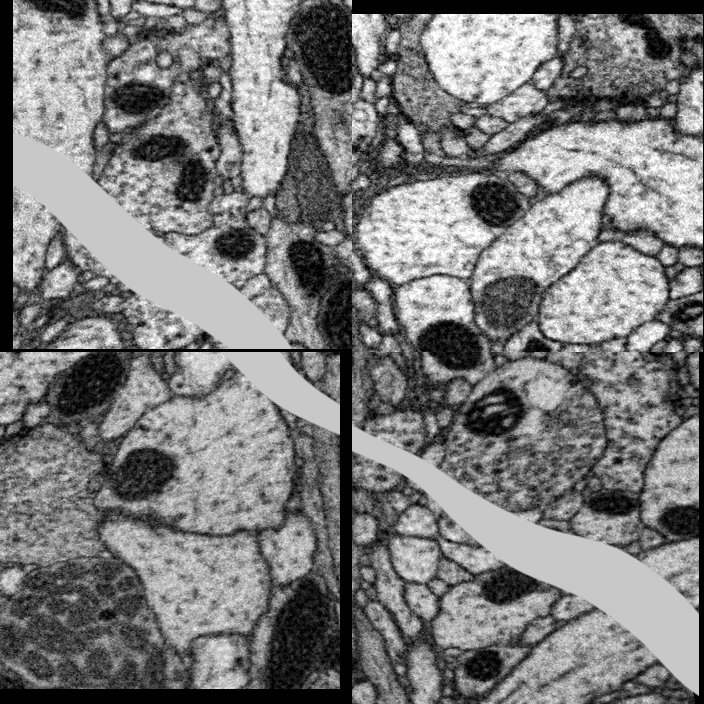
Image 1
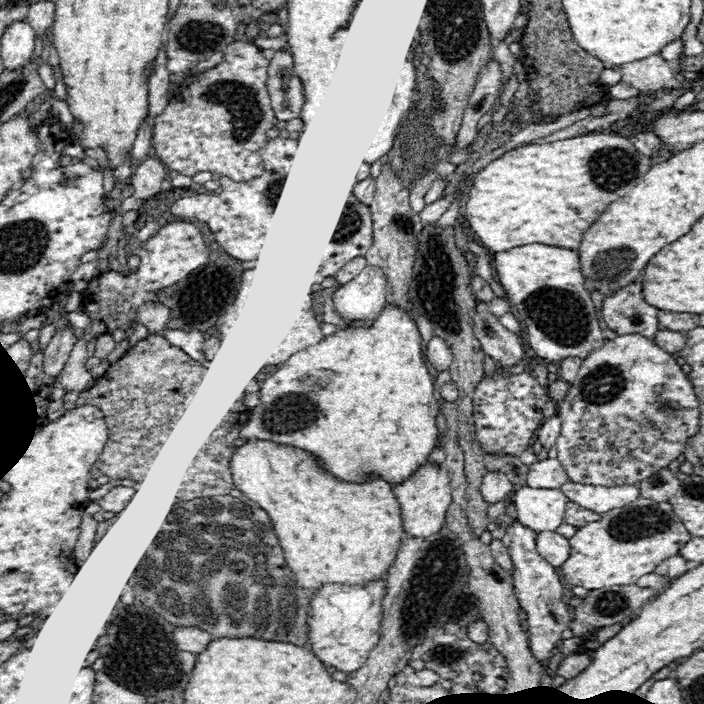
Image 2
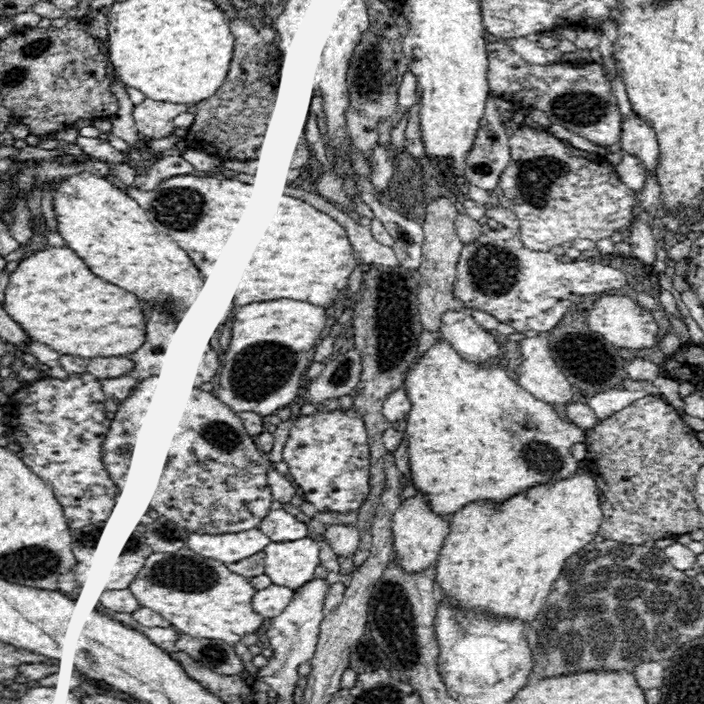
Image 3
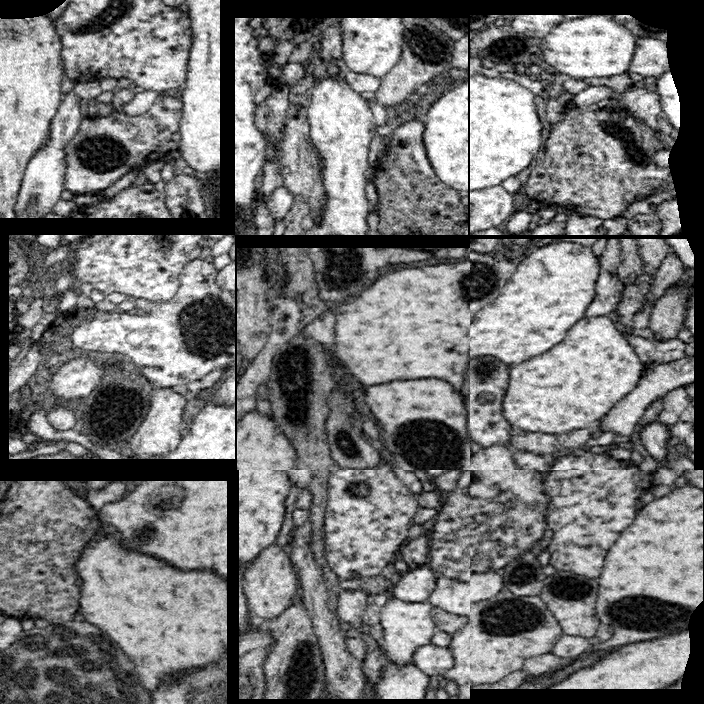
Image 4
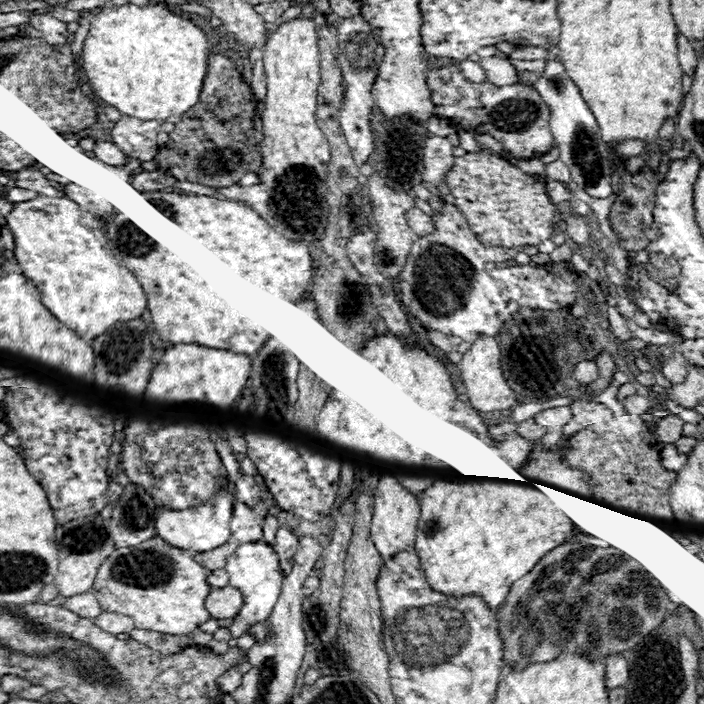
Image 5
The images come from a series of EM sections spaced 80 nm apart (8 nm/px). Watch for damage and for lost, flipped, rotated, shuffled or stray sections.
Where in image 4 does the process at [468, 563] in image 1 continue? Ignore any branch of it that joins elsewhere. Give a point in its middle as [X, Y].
[459, 599]

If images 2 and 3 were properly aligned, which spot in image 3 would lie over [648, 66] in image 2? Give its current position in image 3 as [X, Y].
[154, 107]

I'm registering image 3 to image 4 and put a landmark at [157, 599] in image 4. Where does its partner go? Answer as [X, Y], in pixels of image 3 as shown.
[528, 518]

